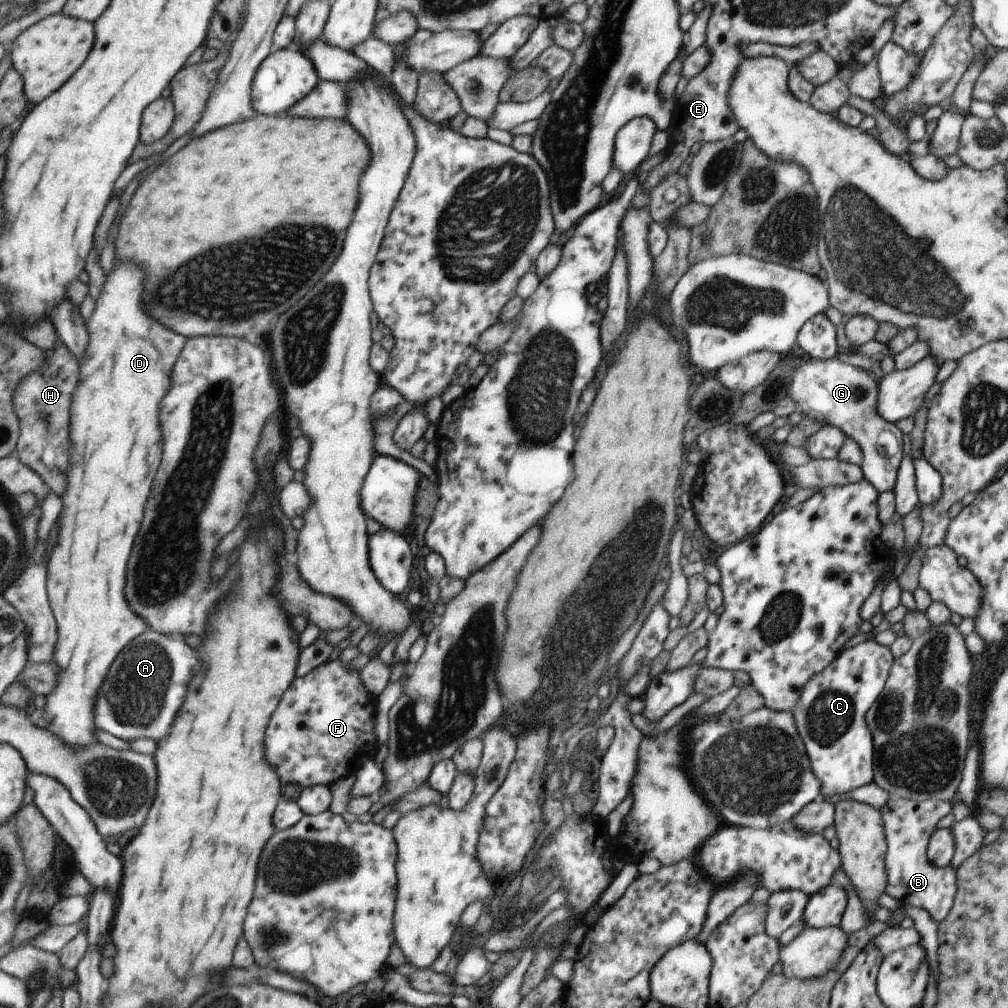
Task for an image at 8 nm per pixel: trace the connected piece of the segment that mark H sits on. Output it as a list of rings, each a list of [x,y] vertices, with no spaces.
[[[60,346],[50,352],[52,364],[28,374],[16,390],[16,410],[22,420],[22,437],[17,451],[18,457],[29,465],[54,490],[64,496],[68,490],[68,468],[72,458],[72,406],[74,392],[82,380],[82,368],[68,346]]]

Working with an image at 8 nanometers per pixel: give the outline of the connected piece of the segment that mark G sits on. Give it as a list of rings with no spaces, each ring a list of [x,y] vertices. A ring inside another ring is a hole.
[[[837,357],[831,359],[789,360],[794,368],[792,384],[788,396],[796,402],[797,409],[816,422],[838,426],[863,450],[861,470],[863,479],[872,483],[880,492],[894,490],[898,467],[902,460],[904,444],[903,432],[896,423],[888,422],[880,416],[876,408],[878,382],[866,372],[866,369]]]

